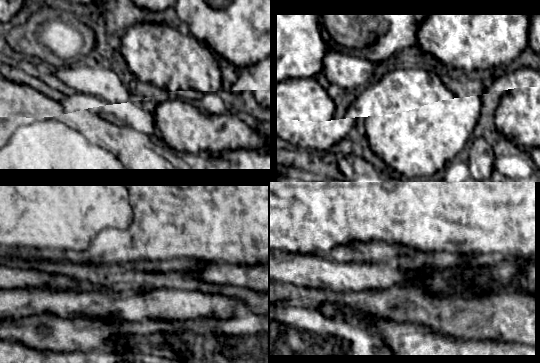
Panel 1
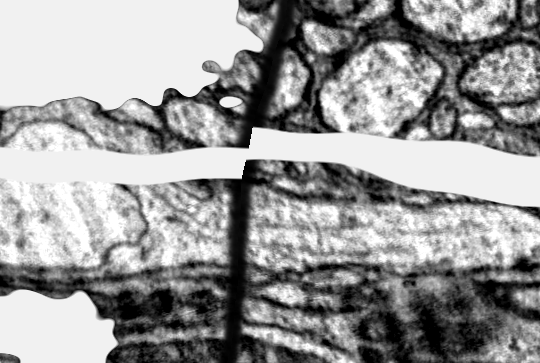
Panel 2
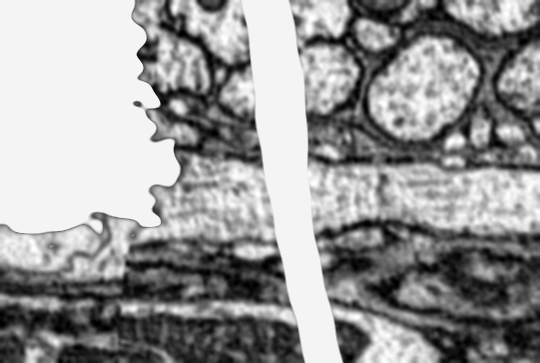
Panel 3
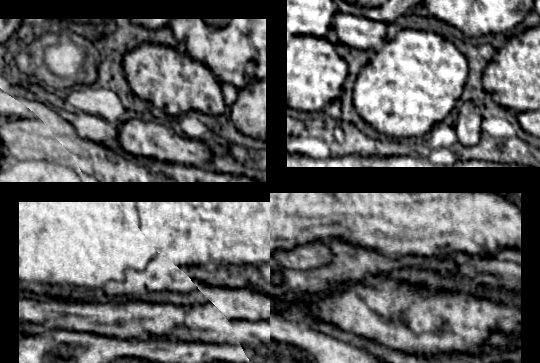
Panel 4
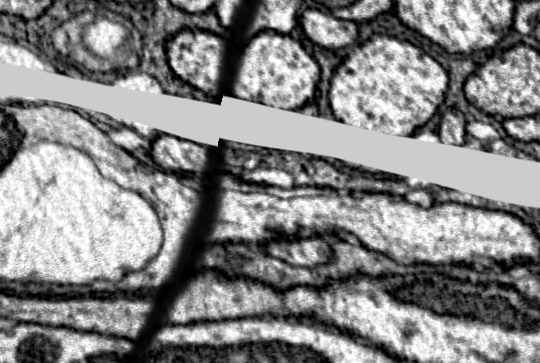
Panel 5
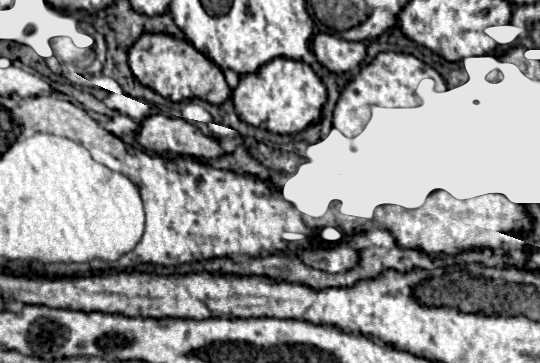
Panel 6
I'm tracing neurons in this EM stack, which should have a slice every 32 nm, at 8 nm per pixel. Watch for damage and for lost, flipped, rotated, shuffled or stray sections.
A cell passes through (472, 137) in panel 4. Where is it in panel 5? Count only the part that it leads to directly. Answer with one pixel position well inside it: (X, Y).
(452, 132)

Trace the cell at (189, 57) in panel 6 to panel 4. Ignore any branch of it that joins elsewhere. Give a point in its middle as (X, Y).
(177, 83)

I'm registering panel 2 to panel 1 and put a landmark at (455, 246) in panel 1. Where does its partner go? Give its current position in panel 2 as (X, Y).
(433, 268)

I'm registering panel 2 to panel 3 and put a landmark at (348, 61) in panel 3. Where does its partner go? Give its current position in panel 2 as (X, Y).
(296, 66)

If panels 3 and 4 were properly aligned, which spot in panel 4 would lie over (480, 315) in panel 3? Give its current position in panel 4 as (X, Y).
(415, 340)

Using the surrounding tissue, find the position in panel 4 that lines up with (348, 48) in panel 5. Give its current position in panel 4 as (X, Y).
(376, 48)

